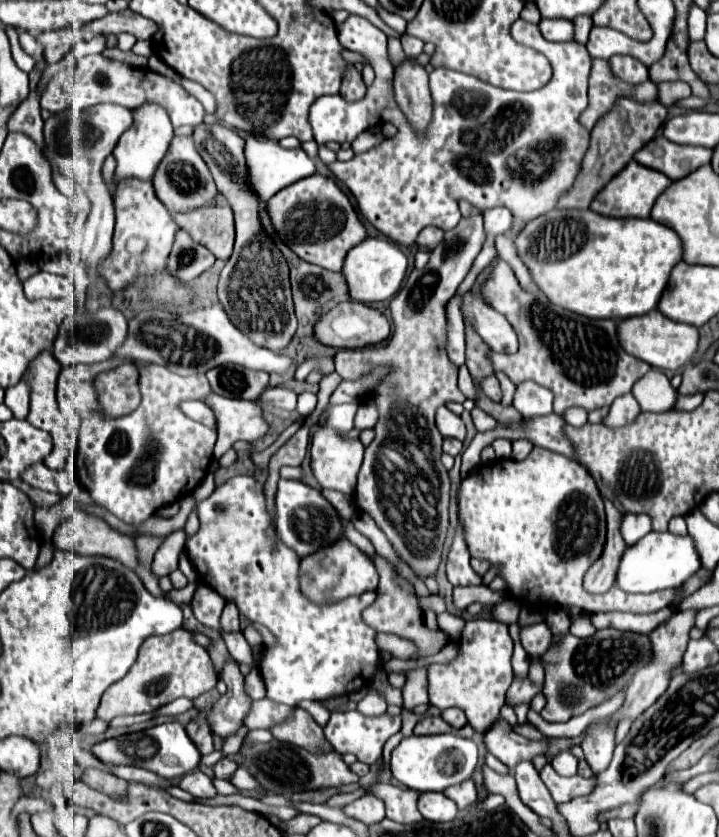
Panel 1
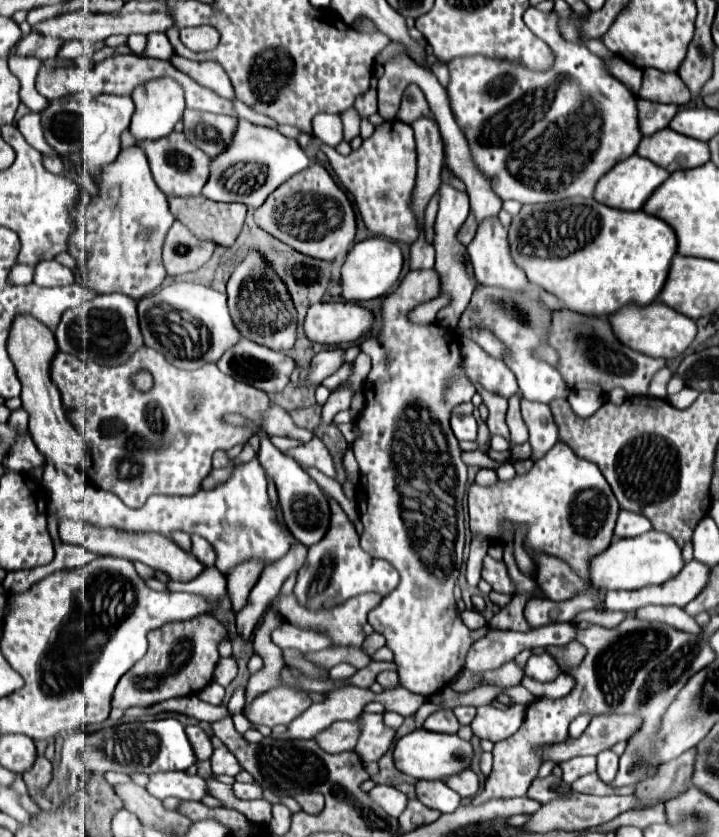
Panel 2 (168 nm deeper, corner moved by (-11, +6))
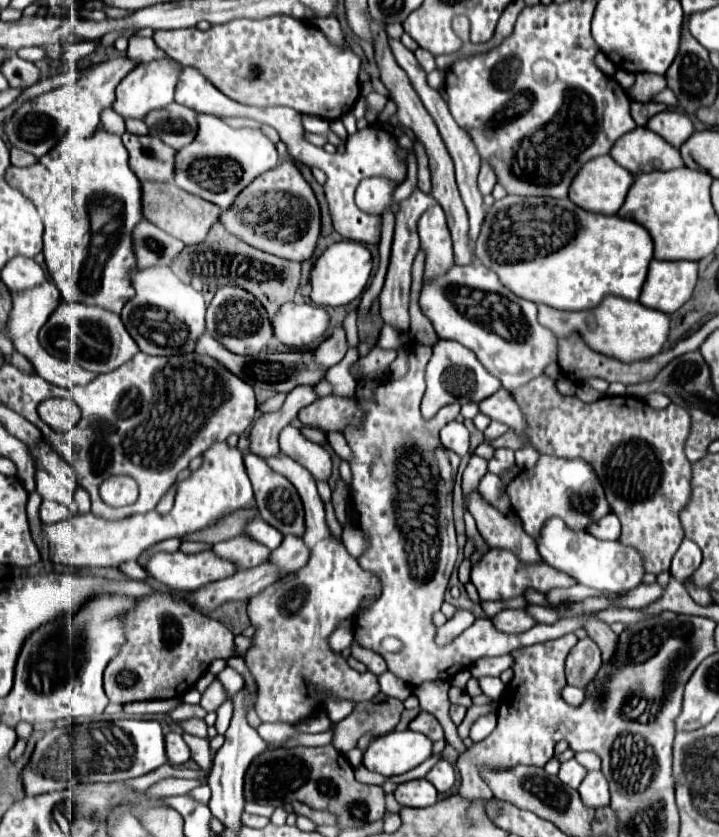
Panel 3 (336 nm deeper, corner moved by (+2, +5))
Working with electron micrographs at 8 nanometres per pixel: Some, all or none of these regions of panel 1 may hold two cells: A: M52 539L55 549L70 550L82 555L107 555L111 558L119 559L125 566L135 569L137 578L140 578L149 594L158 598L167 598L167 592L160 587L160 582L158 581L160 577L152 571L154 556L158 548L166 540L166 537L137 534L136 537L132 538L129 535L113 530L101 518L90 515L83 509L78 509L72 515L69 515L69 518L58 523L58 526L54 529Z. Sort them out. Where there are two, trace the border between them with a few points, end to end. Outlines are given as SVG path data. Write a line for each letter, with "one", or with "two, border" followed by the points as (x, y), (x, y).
A: two, border (135, 537), (136, 552), (135, 567)

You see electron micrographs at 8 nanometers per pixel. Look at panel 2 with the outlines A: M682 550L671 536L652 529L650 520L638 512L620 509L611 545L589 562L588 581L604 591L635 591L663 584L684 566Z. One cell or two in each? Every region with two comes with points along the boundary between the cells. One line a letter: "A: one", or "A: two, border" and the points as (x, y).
A: two, border (652, 529), (631, 537), (614, 537)

